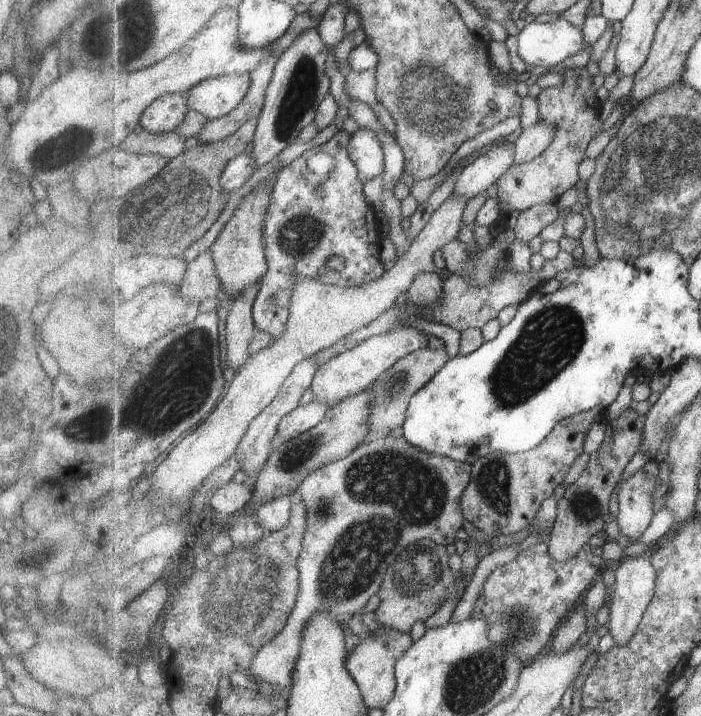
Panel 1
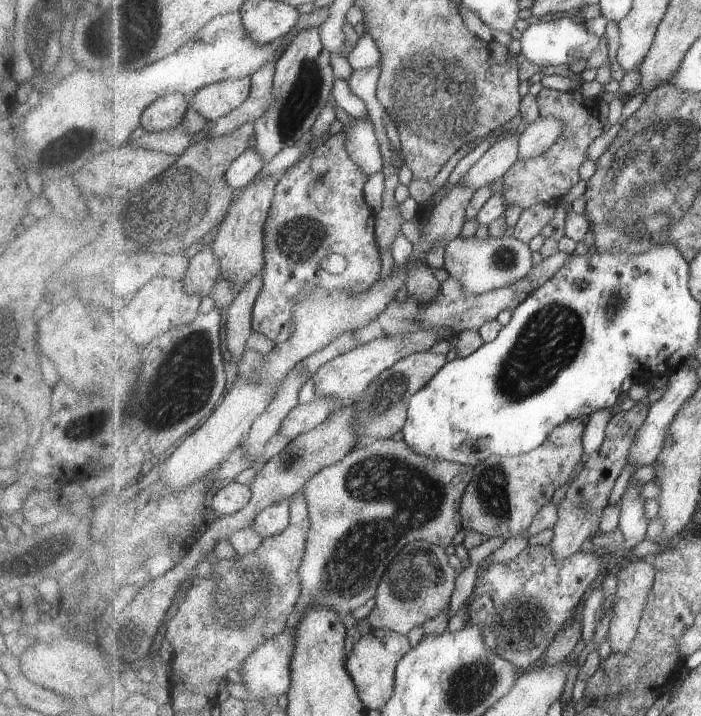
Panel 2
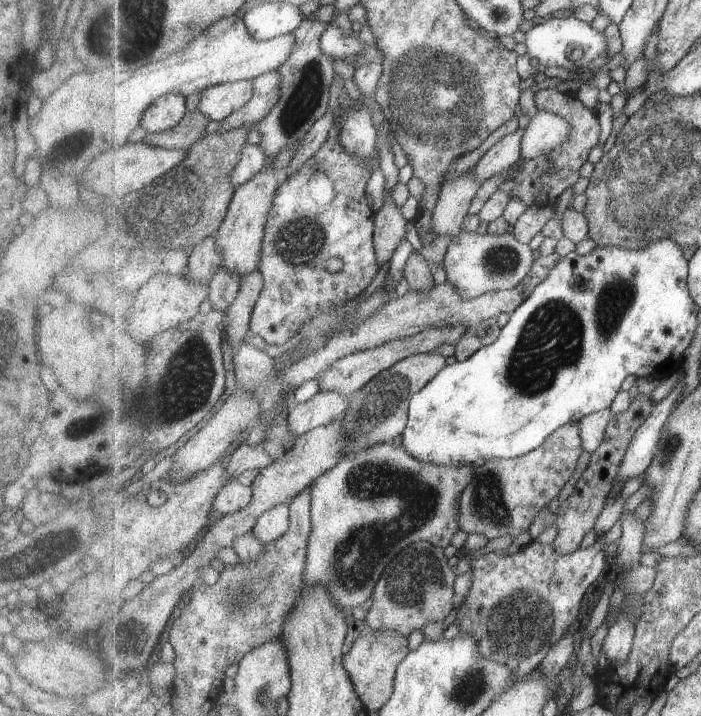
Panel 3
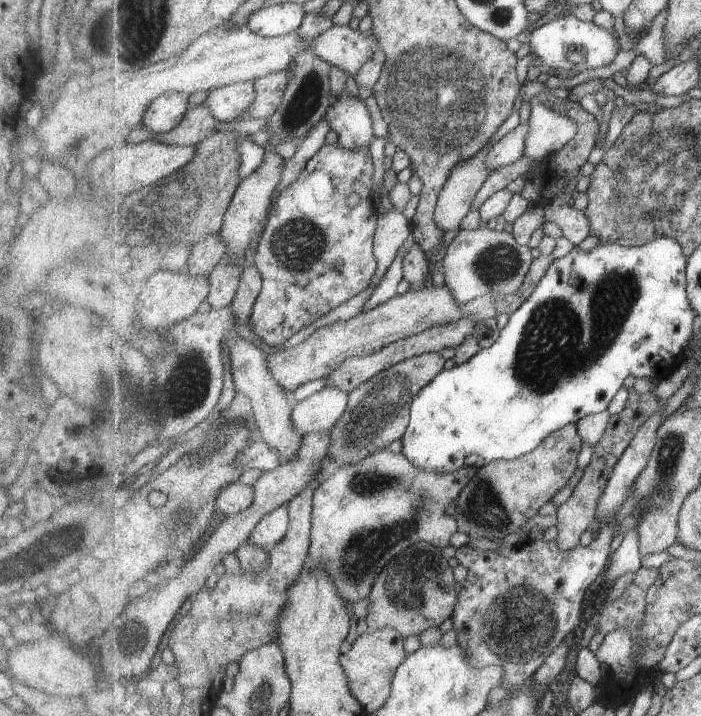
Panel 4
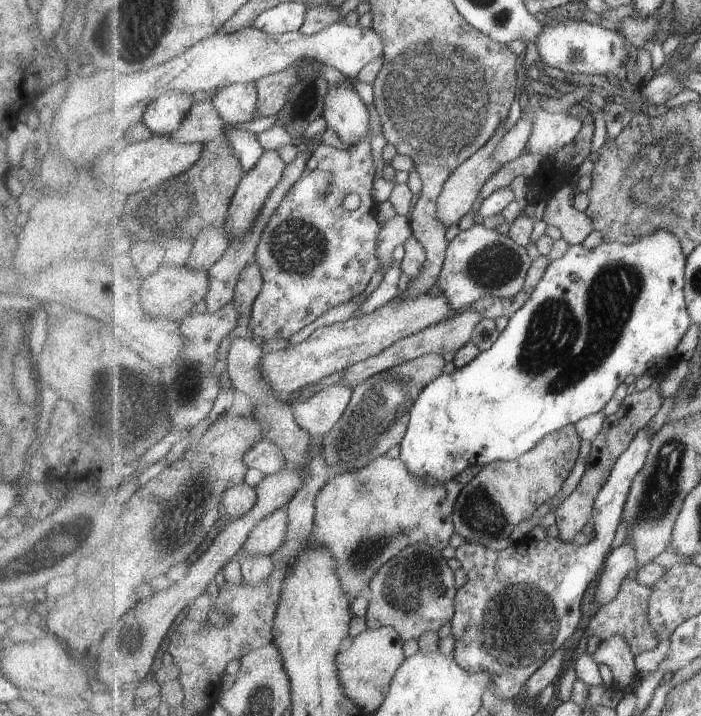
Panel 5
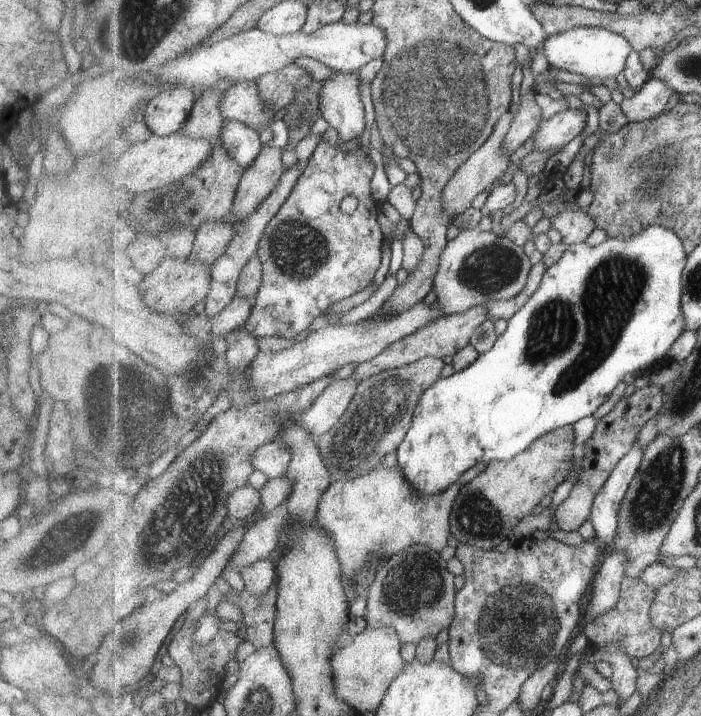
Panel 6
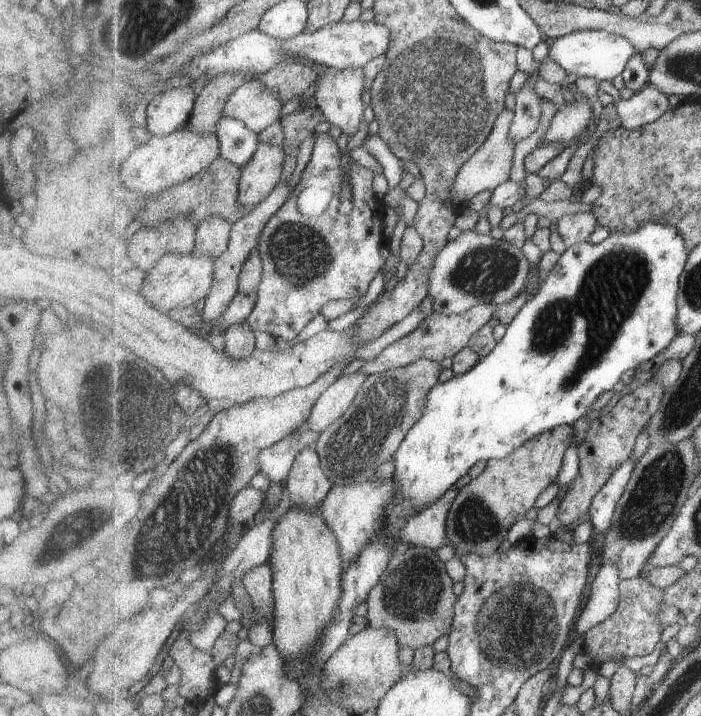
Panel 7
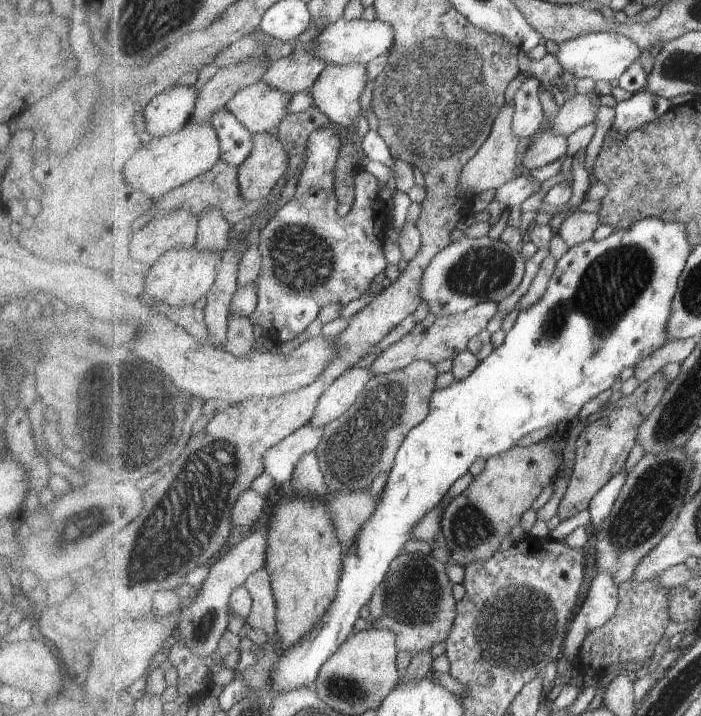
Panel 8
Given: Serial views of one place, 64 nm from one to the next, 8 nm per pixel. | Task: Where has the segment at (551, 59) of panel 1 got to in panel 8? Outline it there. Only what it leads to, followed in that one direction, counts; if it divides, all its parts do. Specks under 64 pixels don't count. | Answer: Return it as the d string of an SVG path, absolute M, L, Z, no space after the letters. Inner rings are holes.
M607 32L588 33L567 40L558 46L551 46L551 51L556 57L563 70L577 78L588 77L593 81L619 80L641 58L642 49L625 34Z

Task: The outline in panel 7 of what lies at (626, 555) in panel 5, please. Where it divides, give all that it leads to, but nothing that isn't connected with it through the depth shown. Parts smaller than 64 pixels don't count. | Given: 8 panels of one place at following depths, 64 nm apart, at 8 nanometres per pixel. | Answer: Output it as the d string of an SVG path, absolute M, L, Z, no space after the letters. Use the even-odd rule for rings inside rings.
M604 563L601 566L592 582L591 594L583 615L579 616L579 624L576 624L573 641L585 637L593 626L605 622L617 612L621 601L621 582L621 570L617 568L617 564Z

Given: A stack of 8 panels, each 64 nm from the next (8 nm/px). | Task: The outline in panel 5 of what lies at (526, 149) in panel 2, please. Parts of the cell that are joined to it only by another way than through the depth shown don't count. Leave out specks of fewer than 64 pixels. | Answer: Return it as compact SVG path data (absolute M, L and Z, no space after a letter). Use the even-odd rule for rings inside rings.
M529 96L530 105L535 108L535 124L526 152L546 158L557 154L563 146L573 143L583 129L583 122L569 113L556 114L539 106L538 96Z

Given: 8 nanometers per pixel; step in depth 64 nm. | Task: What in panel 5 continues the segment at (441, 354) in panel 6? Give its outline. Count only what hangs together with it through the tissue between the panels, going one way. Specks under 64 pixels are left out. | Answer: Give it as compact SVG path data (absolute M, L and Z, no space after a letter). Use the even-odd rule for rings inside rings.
M467 310L467 312L462 312L461 314L458 313L457 316L453 316L453 318L447 318L447 320L443 320L443 322L439 324L433 324L433 326L421 330L418 334L395 342L390 348L384 349L381 354L377 354L377 356L347 366L347 368L343 370L343 374L341 374L338 382L343 384L343 386L351 386L352 389L355 389L359 384L370 380L373 376L391 370L391 368L400 366L409 360L416 360L427 354L441 354L441 356L445 356L445 354L453 352L453 354L456 355L465 344L472 341L475 328L478 328L478 325L482 323L483 320L482 313L477 312L477 310Z

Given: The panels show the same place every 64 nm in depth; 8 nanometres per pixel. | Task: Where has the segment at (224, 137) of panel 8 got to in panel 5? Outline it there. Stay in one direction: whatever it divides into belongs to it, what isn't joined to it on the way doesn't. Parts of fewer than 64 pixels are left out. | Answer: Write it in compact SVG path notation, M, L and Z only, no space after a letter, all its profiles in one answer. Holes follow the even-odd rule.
M235 128L229 133L231 148L234 149L246 174L256 168L266 152L265 148L261 146L261 142L257 140L257 136L253 132L245 132L239 128Z

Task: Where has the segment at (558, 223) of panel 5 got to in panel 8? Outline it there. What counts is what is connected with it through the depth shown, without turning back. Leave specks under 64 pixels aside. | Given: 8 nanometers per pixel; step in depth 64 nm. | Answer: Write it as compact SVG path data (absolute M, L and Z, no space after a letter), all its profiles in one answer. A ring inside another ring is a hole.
M575 211L562 221L558 234L573 248L594 239L601 226L599 214Z

